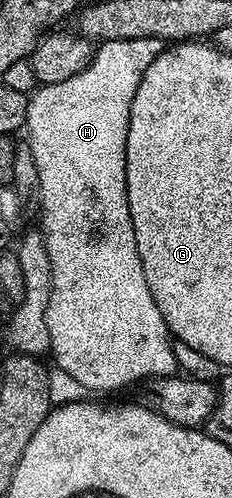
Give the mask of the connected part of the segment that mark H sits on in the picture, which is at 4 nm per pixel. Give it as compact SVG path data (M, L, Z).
M141 38L140 40L112 40L101 43L94 51L94 58L76 76L68 76L68 80L60 80L60 84L39 85L29 95L28 116L25 133L30 133L28 145L32 152L32 160L36 160L36 172L40 172L40 207L42 206L42 224L40 231L47 246L48 259L51 261L52 296L48 300L46 319L48 320L48 336L50 337L50 354L54 362L74 382L79 382L86 390L122 390L133 382L145 383L152 378L169 378L178 370L178 361L174 355L174 342L170 329L164 324L164 316L160 316L160 308L156 308L156 300L152 300L152 292L148 292L148 280L144 280L144 264L140 264L140 252L136 248L136 232L132 228L132 212L128 208L128 188L126 187L126 141L130 127L130 109L132 96L136 96L136 88L140 88L140 80L144 80L144 72L148 72L148 64L160 56L164 44L158 38Z

